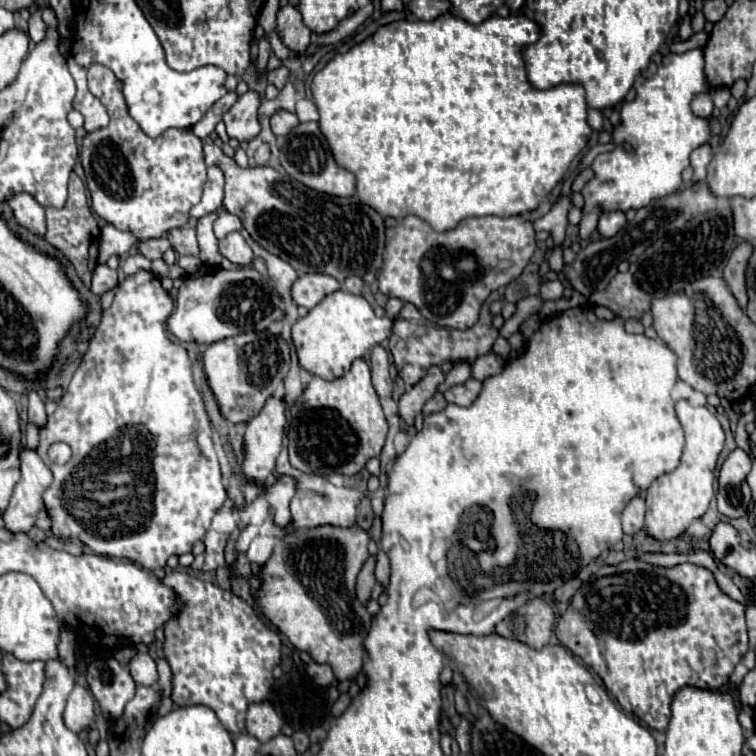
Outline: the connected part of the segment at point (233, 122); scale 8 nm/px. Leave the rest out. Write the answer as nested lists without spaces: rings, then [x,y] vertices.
[[[249,90],[243,96],[239,96],[239,100],[223,114],[223,122],[227,126],[229,138],[237,138],[239,142],[243,140],[249,142],[259,134],[261,130],[257,120],[259,102],[261,96],[255,90]]]

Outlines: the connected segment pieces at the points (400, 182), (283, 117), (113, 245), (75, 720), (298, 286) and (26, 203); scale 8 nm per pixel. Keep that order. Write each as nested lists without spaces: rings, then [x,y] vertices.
[[[445,12],[431,22],[423,20],[397,20],[379,26],[373,36],[353,46],[347,54],[333,56],[323,70],[319,70],[311,82],[313,100],[319,110],[319,126],[327,138],[333,158],[339,166],[353,172],[357,178],[357,196],[367,206],[375,208],[381,216],[403,218],[415,214],[423,218],[433,230],[451,230],[461,220],[471,216],[515,216],[521,212],[535,210],[549,192],[559,184],[563,174],[569,170],[573,158],[587,146],[591,128],[587,124],[587,102],[585,90],[579,84],[563,84],[551,90],[535,90],[525,74],[525,64],[521,58],[521,48],[539,40],[539,26],[527,16],[491,16],[481,24],[469,24],[453,12]]]
[[[277,110],[277,112],[271,116],[271,130],[273,130],[273,134],[277,134],[277,136],[289,134],[297,124],[299,124],[297,116],[295,116],[293,112],[287,112],[287,110]]]
[[[107,224],[101,230],[101,244],[99,244],[99,264],[105,264],[111,254],[127,254],[139,240],[131,232],[117,230],[115,226]]]
[[[75,686],[73,692],[69,694],[69,700],[67,700],[67,706],[65,706],[65,712],[63,712],[65,726],[69,730],[73,730],[75,734],[79,734],[79,732],[83,732],[91,726],[93,718],[95,718],[95,698],[93,698],[93,694],[83,686]]]
[[[305,274],[305,276],[297,278],[297,282],[293,284],[293,300],[297,306],[313,308],[327,294],[331,294],[339,288],[341,288],[341,284],[327,274]]]
[[[13,194],[9,206],[19,224],[35,234],[45,234],[45,208],[31,194]]]

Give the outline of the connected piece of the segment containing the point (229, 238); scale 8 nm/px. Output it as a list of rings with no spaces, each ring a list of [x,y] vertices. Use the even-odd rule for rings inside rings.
[[[231,232],[225,238],[221,238],[219,250],[227,260],[231,260],[233,264],[239,264],[239,266],[247,266],[255,258],[251,246],[245,242],[245,238],[239,232]]]

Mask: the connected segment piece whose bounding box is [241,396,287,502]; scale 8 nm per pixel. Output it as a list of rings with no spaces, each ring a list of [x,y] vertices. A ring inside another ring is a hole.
[[[271,396],[265,402],[263,410],[255,418],[251,418],[247,422],[245,436],[243,436],[243,462],[241,462],[241,468],[243,468],[243,474],[249,476],[249,478],[253,478],[257,484],[245,484],[243,486],[245,502],[253,502],[259,496],[263,482],[273,472],[275,460],[277,460],[279,452],[281,452],[281,442],[283,442],[283,436],[285,436],[285,424],[287,424],[285,400],[283,398],[277,398],[277,396]]]

